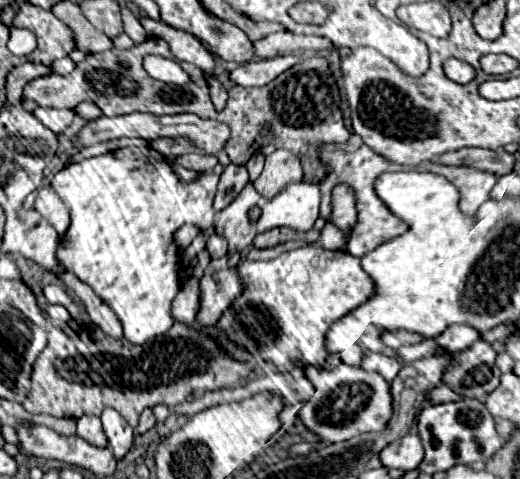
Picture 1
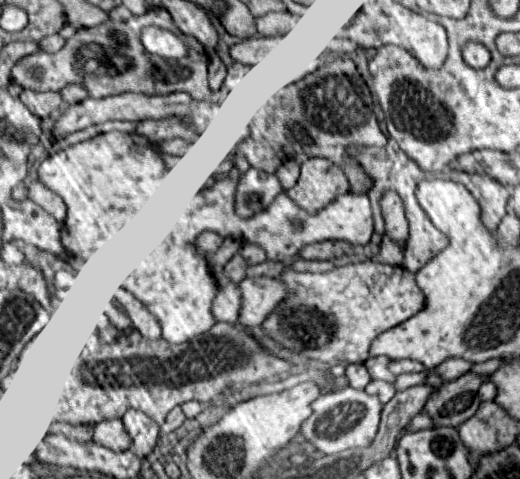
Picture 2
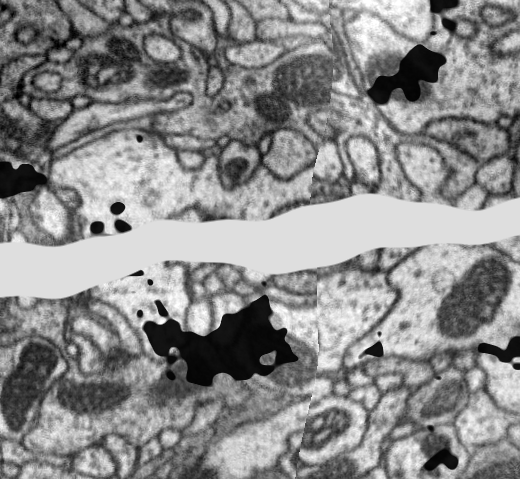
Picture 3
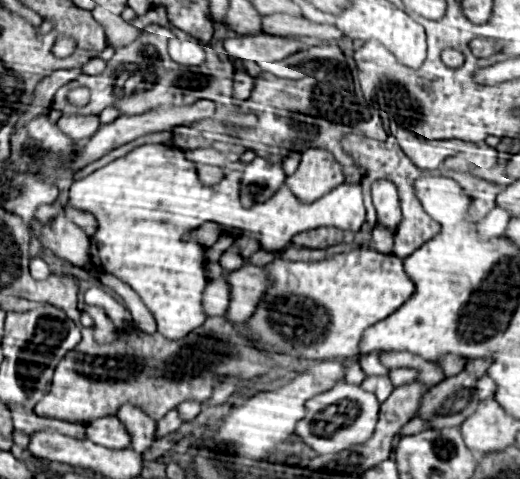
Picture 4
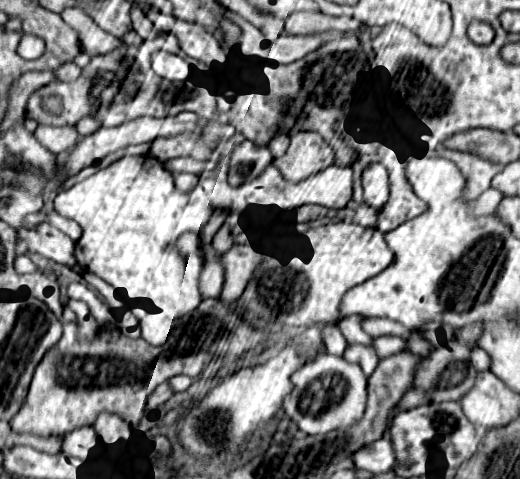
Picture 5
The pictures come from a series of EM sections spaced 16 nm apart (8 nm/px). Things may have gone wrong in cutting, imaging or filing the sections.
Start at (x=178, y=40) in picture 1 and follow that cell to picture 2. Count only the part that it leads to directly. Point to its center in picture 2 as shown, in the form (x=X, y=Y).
(x=192, y=19)

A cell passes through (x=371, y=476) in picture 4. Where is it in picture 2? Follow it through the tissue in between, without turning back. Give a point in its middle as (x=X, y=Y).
(x=386, y=475)

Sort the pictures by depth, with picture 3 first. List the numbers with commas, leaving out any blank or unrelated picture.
3, 4, 5, 2, 1

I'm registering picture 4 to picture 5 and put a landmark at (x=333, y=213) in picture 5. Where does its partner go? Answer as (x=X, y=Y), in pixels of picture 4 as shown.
(x=349, y=237)

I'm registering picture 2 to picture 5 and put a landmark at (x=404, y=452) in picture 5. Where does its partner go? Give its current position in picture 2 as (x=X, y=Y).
(x=407, y=473)

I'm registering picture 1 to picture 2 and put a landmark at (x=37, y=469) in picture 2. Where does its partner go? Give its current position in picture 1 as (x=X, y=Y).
(x=22, y=462)

